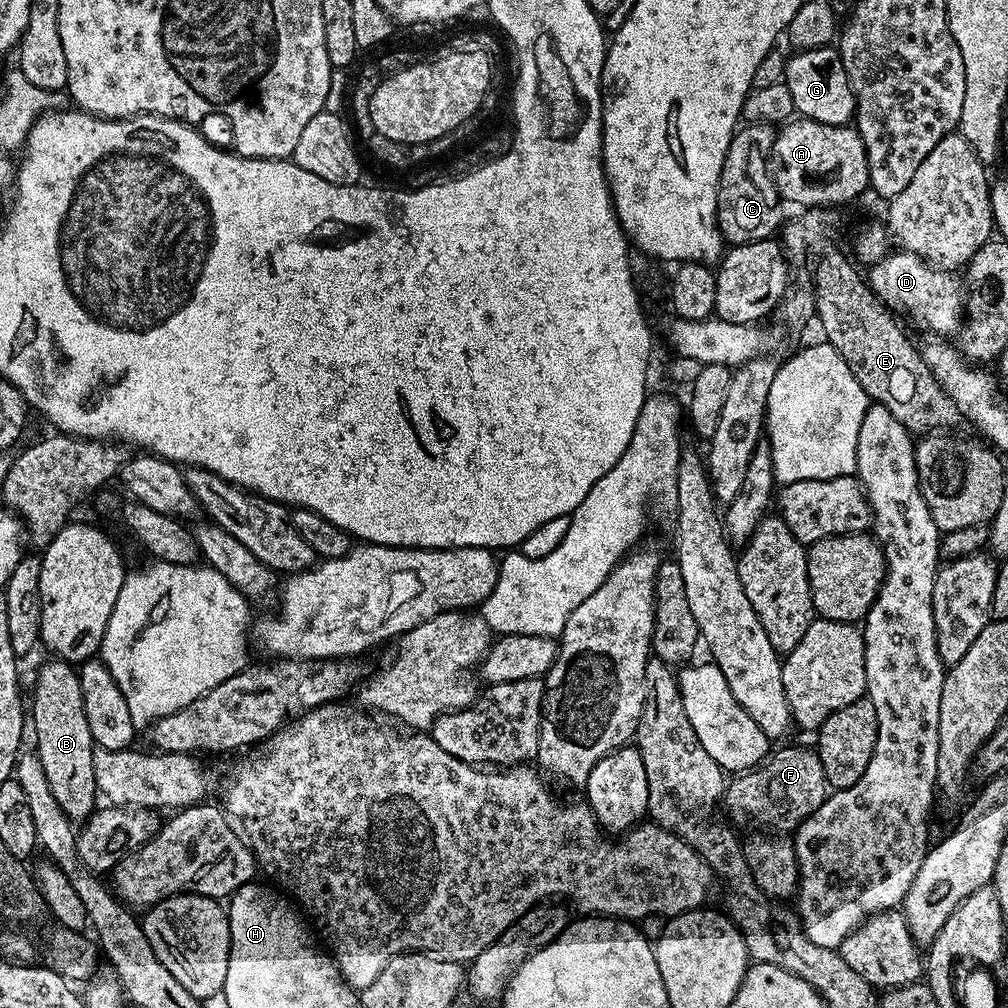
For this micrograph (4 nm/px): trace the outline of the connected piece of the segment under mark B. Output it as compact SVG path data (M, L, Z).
M59 658L49 659L49 664L40 668L36 676L36 694L30 700L30 728L36 731L36 757L42 762L42 771L46 774L46 782L50 782L50 791L55 801L73 822L83 822L96 811L98 793L94 778L94 754L90 722L86 722L86 710L82 706L82 690L77 669L69 661Z

